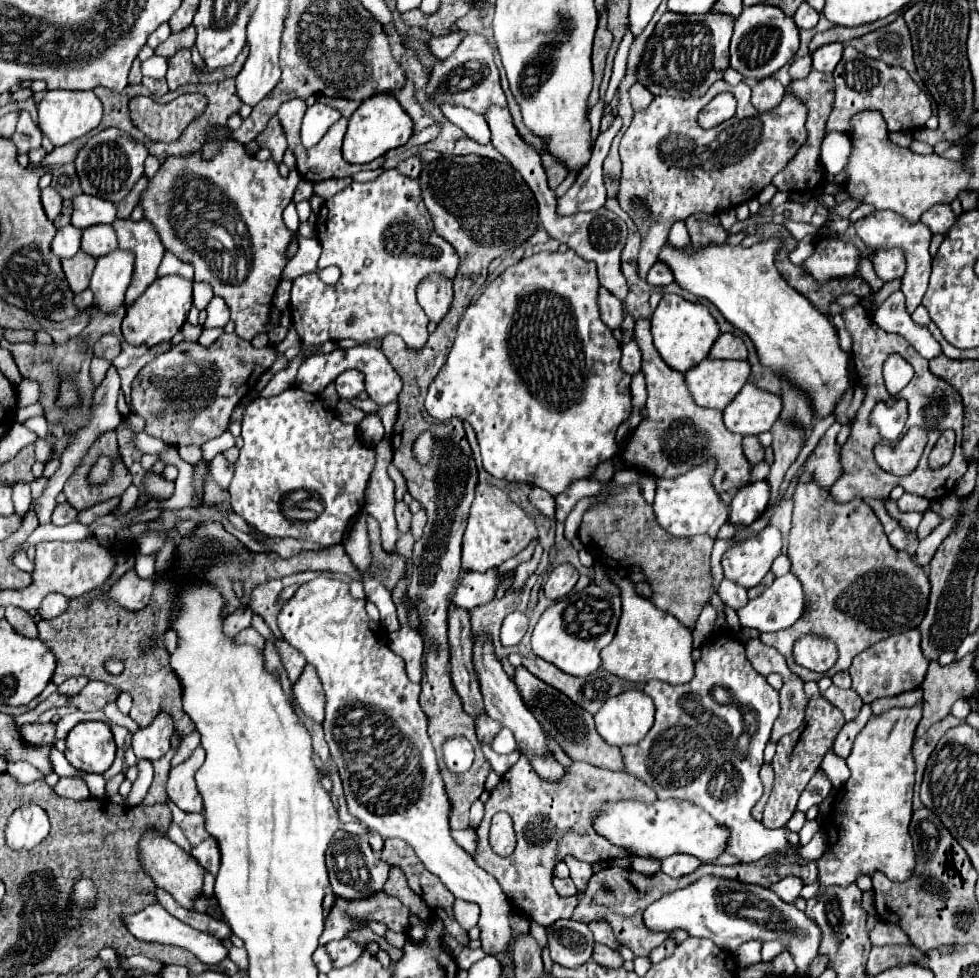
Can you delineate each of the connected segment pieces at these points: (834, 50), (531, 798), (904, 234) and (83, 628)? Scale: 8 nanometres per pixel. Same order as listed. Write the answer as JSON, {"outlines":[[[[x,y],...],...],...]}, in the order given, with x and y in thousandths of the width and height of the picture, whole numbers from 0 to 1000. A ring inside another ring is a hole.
{"outlines":[[[[843,45],[828,55],[830,70],[837,74],[851,74],[859,61],[859,55],[861,55],[859,45]]],[[[532,771],[530,779],[512,793],[510,802],[494,822],[495,834],[487,847],[489,863],[483,877],[491,888],[495,888],[502,896],[508,898],[516,916],[520,916],[526,933],[536,935],[553,947],[561,947],[571,939],[583,939],[591,922],[589,916],[573,918],[563,904],[565,888],[569,883],[571,861],[577,855],[585,853],[585,869],[589,867],[587,875],[602,875],[604,881],[618,881],[636,875],[634,865],[626,865],[622,863],[622,859],[612,857],[612,853],[606,849],[606,836],[614,832],[614,824],[618,820],[630,820],[638,816],[669,820],[671,812],[667,812],[663,804],[659,804],[655,798],[651,800],[651,796],[640,789],[616,787],[602,783],[600,779],[585,779],[583,785],[577,789],[577,796],[569,802],[563,802],[553,798],[544,787],[540,775]],[[510,830],[518,830],[524,836],[524,845],[528,851],[528,867],[518,877],[506,875],[499,863],[502,839]]],[[[894,215],[888,221],[882,221],[873,227],[875,241],[890,254],[890,256],[908,256],[908,254],[920,254],[924,260],[926,276],[922,282],[922,301],[926,305],[926,317],[933,319],[947,297],[949,280],[951,280],[951,260],[949,260],[949,247],[951,247],[951,235],[943,229],[928,229],[924,223],[920,223],[916,217],[910,215]]],[[[209,534],[209,536],[201,536],[193,548],[187,548],[187,550],[181,552],[177,575],[175,575],[175,579],[166,587],[158,589],[158,593],[156,593],[156,597],[158,597],[156,603],[158,605],[156,605],[156,611],[154,611],[152,620],[148,620],[148,624],[144,624],[144,626],[132,626],[128,622],[115,622],[115,616],[103,616],[103,607],[110,605],[111,601],[124,590],[124,587],[136,582],[137,578],[138,569],[130,569],[130,573],[124,573],[124,577],[120,579],[120,585],[115,585],[115,589],[113,589],[107,599],[91,605],[91,609],[73,613],[73,622],[68,626],[64,626],[62,630],[52,632],[52,634],[42,634],[38,638],[40,640],[40,654],[46,656],[46,661],[50,661],[50,665],[54,665],[54,669],[58,673],[58,683],[56,683],[56,689],[54,689],[54,697],[56,699],[62,699],[62,697],[66,697],[73,691],[87,691],[91,695],[103,695],[103,697],[115,699],[124,708],[132,708],[136,712],[136,724],[134,724],[132,732],[142,742],[152,742],[156,738],[158,730],[166,724],[166,726],[171,726],[177,732],[179,744],[181,744],[181,748],[185,753],[193,751],[199,742],[197,742],[197,736],[187,728],[187,722],[185,722],[185,695],[181,693],[181,689],[173,681],[173,667],[169,665],[166,654],[169,654],[169,646],[175,642],[177,632],[181,632],[181,628],[185,626],[183,607],[185,607],[185,603],[187,603],[189,597],[203,595],[203,597],[216,597],[216,599],[220,599],[226,605],[226,609],[228,609],[228,630],[234,630],[242,622],[254,620],[254,611],[256,611],[256,605],[258,605],[260,599],[273,595],[273,593],[279,593],[279,591],[289,591],[289,589],[295,589],[295,587],[312,585],[312,583],[324,583],[324,585],[326,583],[334,583],[334,585],[354,587],[361,593],[371,593],[371,587],[359,575],[359,571],[352,564],[350,556],[338,558],[338,560],[328,560],[328,562],[307,562],[307,564],[299,566],[297,571],[287,571],[281,564],[275,564],[275,566],[271,566],[271,564],[256,564],[246,552],[242,552],[236,544],[232,544],[228,540],[228,536],[224,536],[224,534]],[[240,595],[248,597],[248,609],[240,607],[240,603],[238,603]],[[111,673],[126,675],[128,683],[126,683],[126,687],[122,691],[113,691],[107,685],[107,675],[111,675]]]]}

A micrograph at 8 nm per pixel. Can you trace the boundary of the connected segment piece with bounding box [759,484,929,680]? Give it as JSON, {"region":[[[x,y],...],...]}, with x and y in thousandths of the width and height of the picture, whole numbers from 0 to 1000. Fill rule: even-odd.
{"region":[[[816,495],[812,499],[810,507],[812,519],[810,519],[810,538],[806,544],[806,573],[808,573],[808,585],[816,589],[822,601],[822,613],[824,622],[818,634],[814,634],[810,640],[796,644],[796,646],[781,646],[777,648],[777,656],[783,661],[792,661],[804,675],[804,681],[818,691],[820,695],[837,695],[841,691],[851,692],[859,685],[865,685],[869,681],[869,675],[892,661],[898,654],[904,654],[912,648],[937,642],[941,638],[941,632],[945,630],[945,620],[949,616],[949,589],[941,579],[935,577],[928,564],[918,564],[914,562],[906,546],[900,538],[900,532],[896,526],[877,509],[865,513],[865,515],[855,515],[847,503],[839,501],[832,495]],[[832,648],[837,652],[849,654],[855,658],[857,673],[853,680],[846,687],[838,689],[830,685],[822,685],[822,681],[814,679],[810,673],[810,658],[814,652]]]}

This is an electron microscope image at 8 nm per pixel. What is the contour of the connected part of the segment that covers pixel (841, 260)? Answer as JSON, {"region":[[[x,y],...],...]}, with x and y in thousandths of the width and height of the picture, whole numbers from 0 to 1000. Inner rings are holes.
{"region":[[[839,241],[832,245],[832,258],[820,268],[838,290],[853,284],[863,284],[876,279],[877,256],[863,245]]]}

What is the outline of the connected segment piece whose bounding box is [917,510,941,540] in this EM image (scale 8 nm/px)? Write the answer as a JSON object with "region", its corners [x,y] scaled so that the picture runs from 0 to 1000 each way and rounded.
{"region":[[[947,521],[945,526],[943,526],[943,532],[941,532],[941,536],[939,536],[939,540],[937,540],[937,548],[939,548],[939,552],[943,552],[957,536],[961,534],[961,528],[959,526],[955,526],[955,524],[951,524],[951,521]]]}

